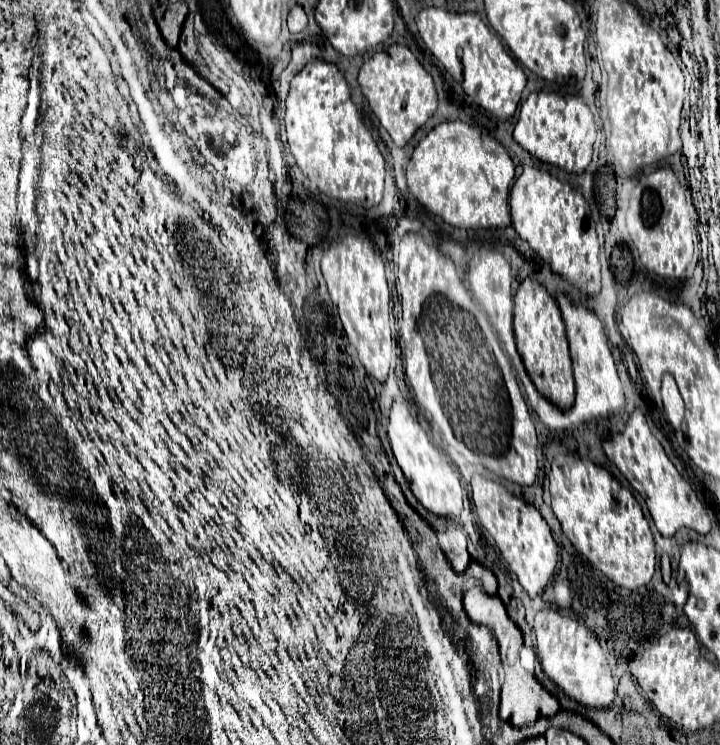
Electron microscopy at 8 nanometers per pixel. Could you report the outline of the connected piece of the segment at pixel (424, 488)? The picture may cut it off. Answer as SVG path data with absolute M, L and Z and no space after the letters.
M395 402L391 406L391 416L389 416L389 426L387 426L387 434L389 434L389 442L393 448L393 456L399 464L399 468L403 470L405 478L411 484L411 492L415 494L415 498L433 514L437 516L445 516L445 518L457 518L465 504L467 504L467 490L461 482L461 472L459 468L447 460L447 456L437 450L431 440L427 438L425 430L419 426L419 422L411 416L409 408Z

